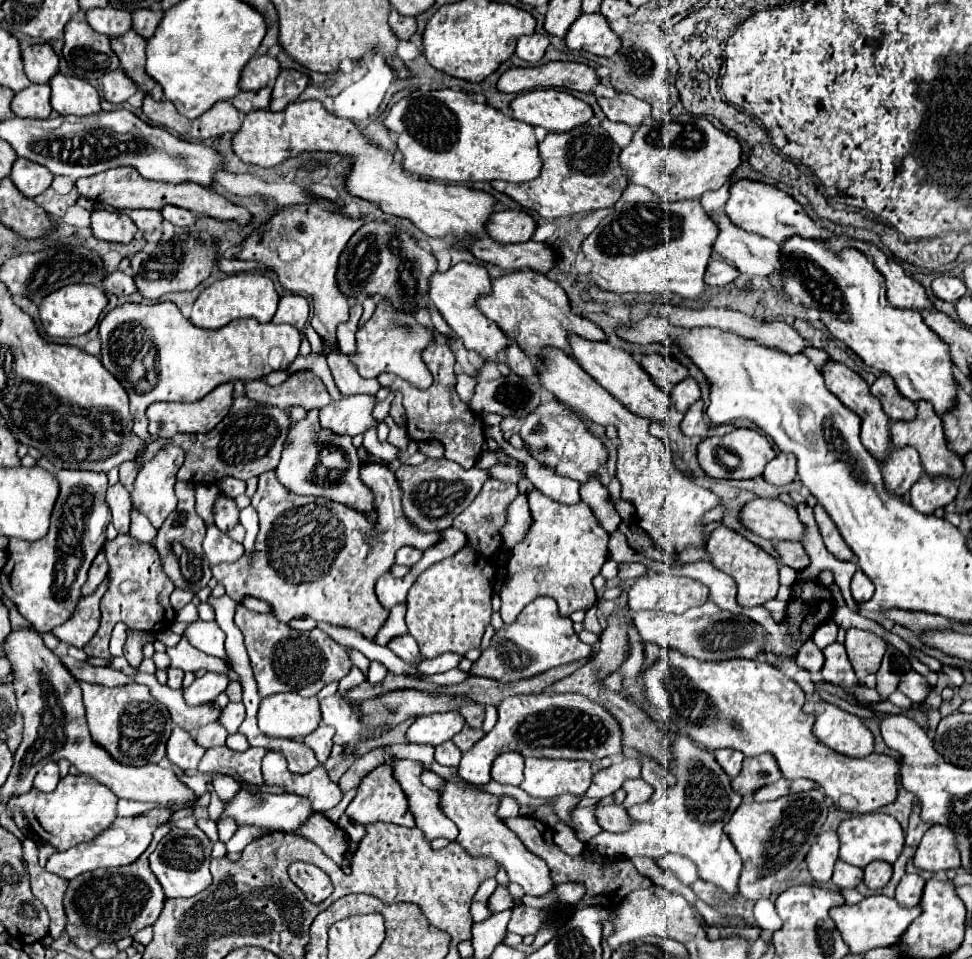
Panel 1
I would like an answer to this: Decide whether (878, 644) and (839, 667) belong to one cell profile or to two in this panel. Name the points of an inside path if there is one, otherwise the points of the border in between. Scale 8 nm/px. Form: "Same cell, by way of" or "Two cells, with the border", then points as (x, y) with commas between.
Two cells, with the border (844, 644), (849, 662), (852, 664), (856, 677), (862, 681)

